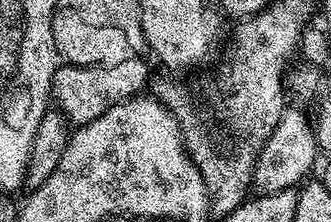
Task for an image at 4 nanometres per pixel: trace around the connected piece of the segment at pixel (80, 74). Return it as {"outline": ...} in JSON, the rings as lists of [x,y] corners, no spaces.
{"outline":[[[138,57],[122,60],[122,64],[113,66],[61,65],[54,72],[51,101],[73,127],[79,128],[90,124],[98,120],[98,116],[102,116],[102,112],[106,112],[112,106],[126,101],[127,98],[137,97],[143,91],[140,89],[144,85],[144,89],[149,85],[148,66],[144,61],[143,57]]]}

